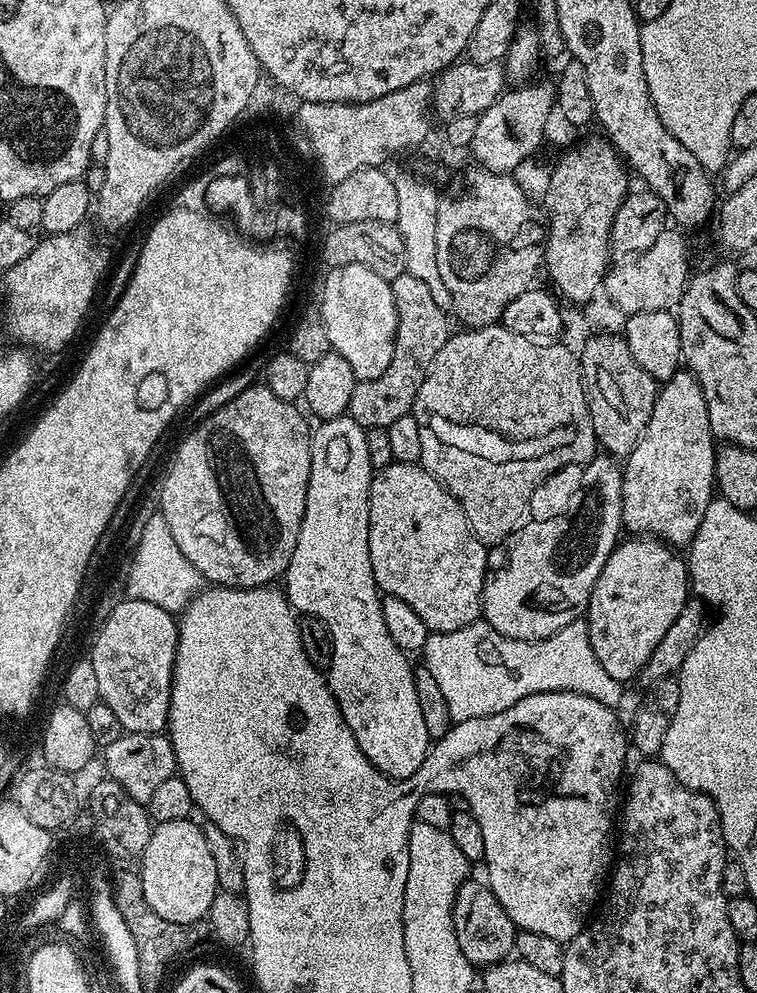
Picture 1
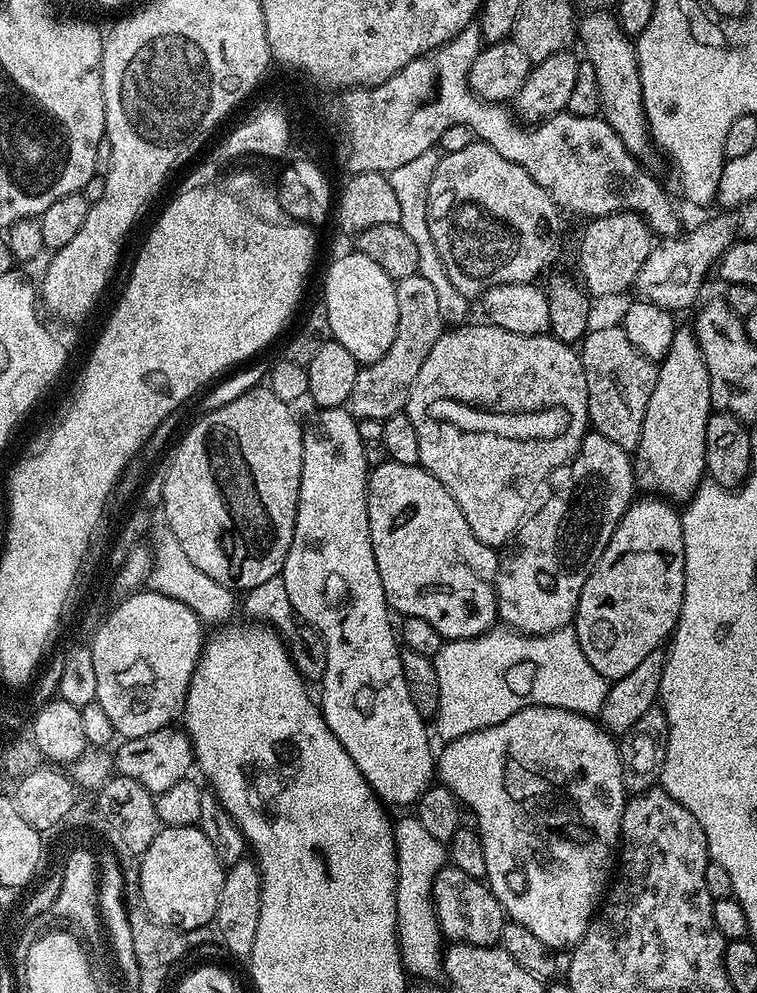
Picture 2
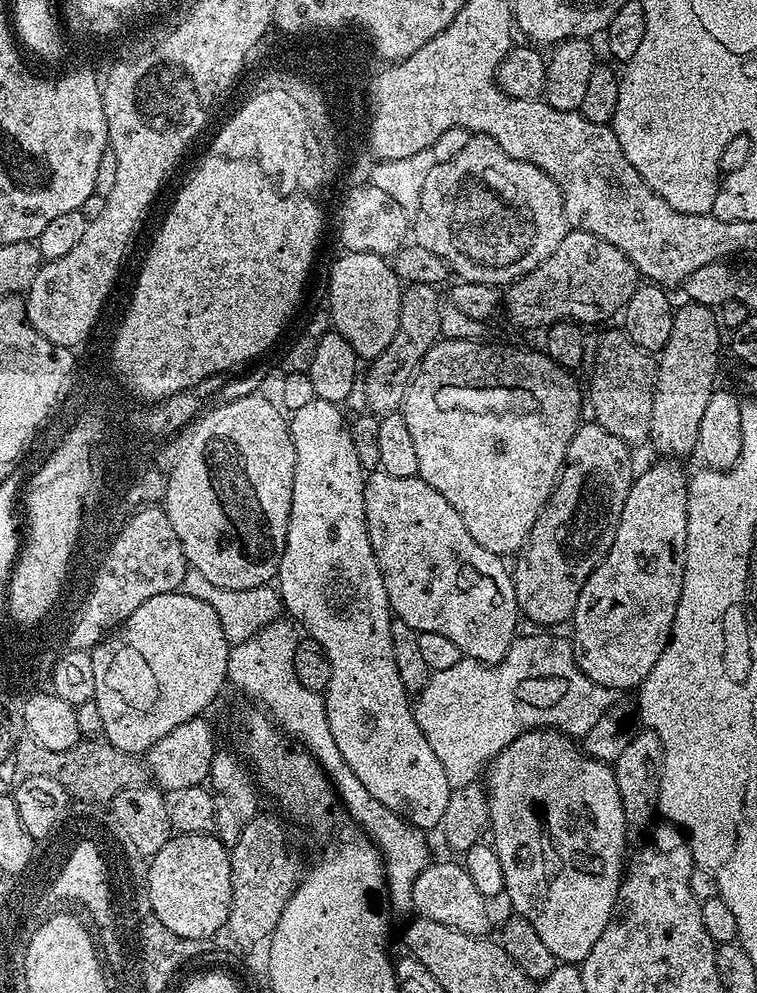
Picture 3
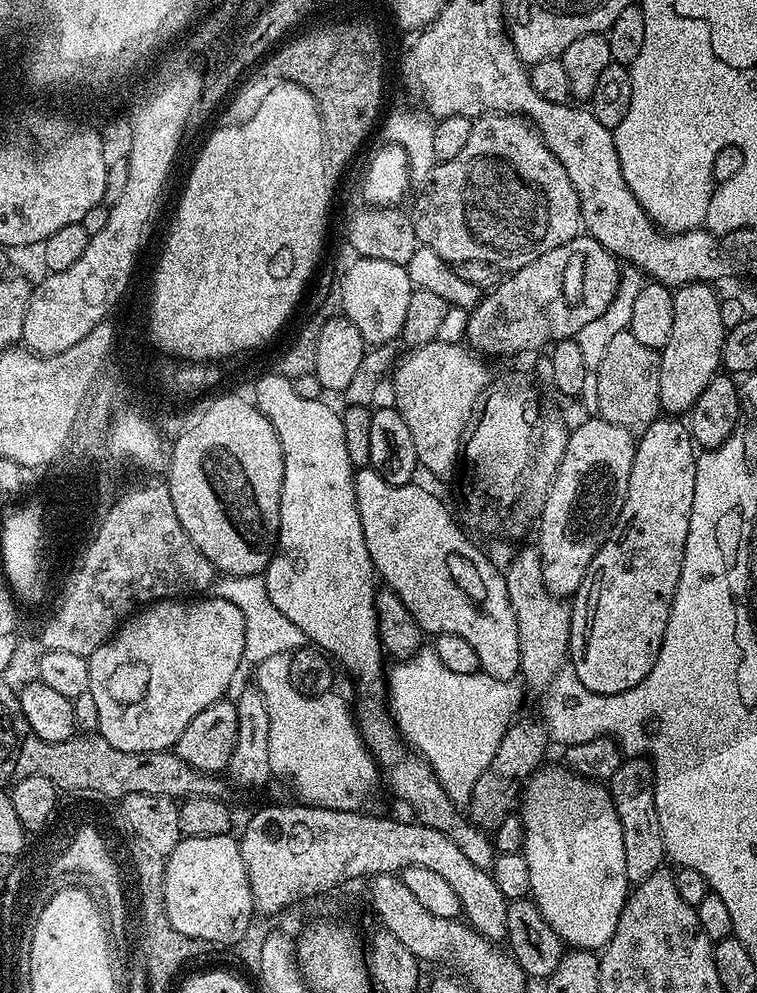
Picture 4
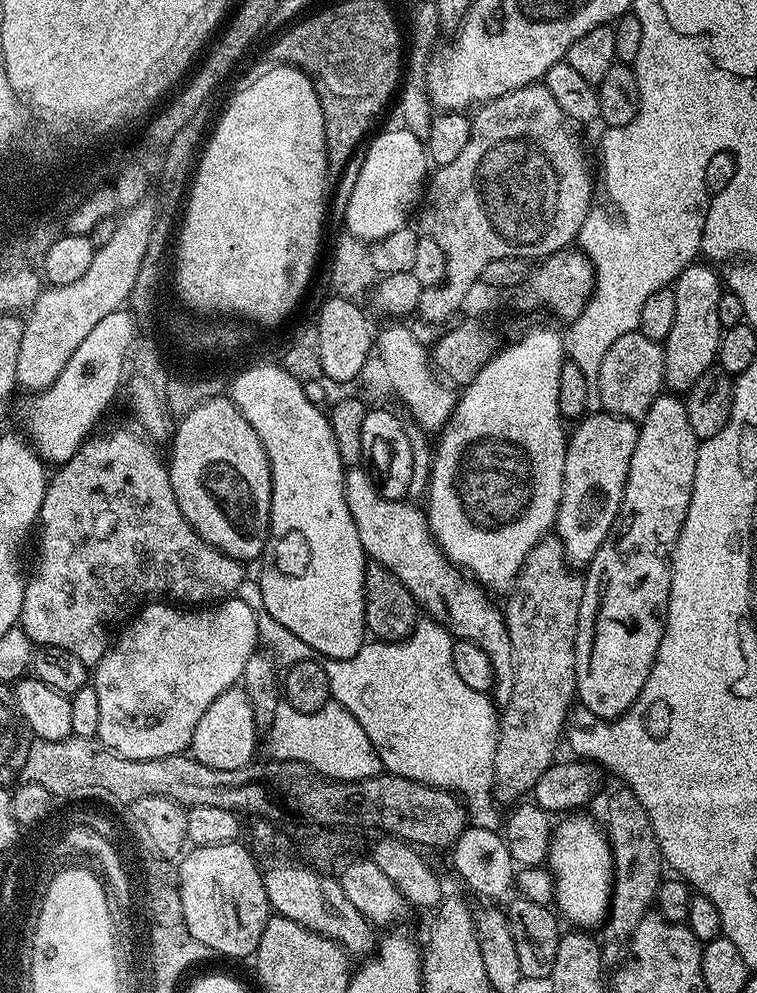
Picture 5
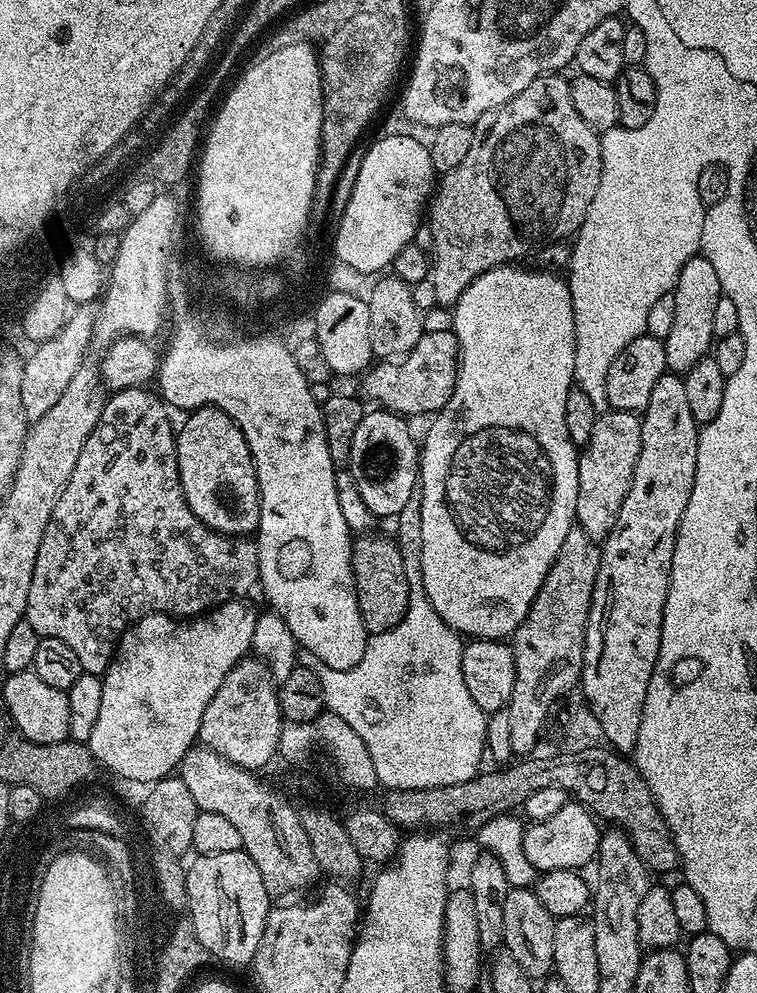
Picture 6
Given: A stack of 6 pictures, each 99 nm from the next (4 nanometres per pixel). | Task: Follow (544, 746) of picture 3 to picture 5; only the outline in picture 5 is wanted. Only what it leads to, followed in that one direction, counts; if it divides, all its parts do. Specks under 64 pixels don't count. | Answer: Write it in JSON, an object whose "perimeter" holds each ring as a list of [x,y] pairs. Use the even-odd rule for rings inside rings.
{"perimeter":[[[568,814],[553,831],[546,859],[556,877],[555,907],[577,929],[595,930],[608,919],[612,896],[612,854],[605,829],[584,814]]]}

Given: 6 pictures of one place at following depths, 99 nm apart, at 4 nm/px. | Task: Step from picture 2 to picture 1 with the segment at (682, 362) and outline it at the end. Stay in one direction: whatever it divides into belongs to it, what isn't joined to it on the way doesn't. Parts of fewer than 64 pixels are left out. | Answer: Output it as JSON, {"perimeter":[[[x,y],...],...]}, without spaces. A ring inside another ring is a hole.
{"perimeter":[[[687,370],[676,372],[656,393],[654,410],[650,422],[640,435],[634,450],[623,461],[623,480],[621,482],[621,518],[623,527],[632,534],[647,534],[649,537],[663,540],[669,546],[676,544],[691,545],[696,537],[698,526],[714,498],[716,484],[717,441],[712,435],[710,414],[706,410],[706,398],[700,389],[696,377]]]}

